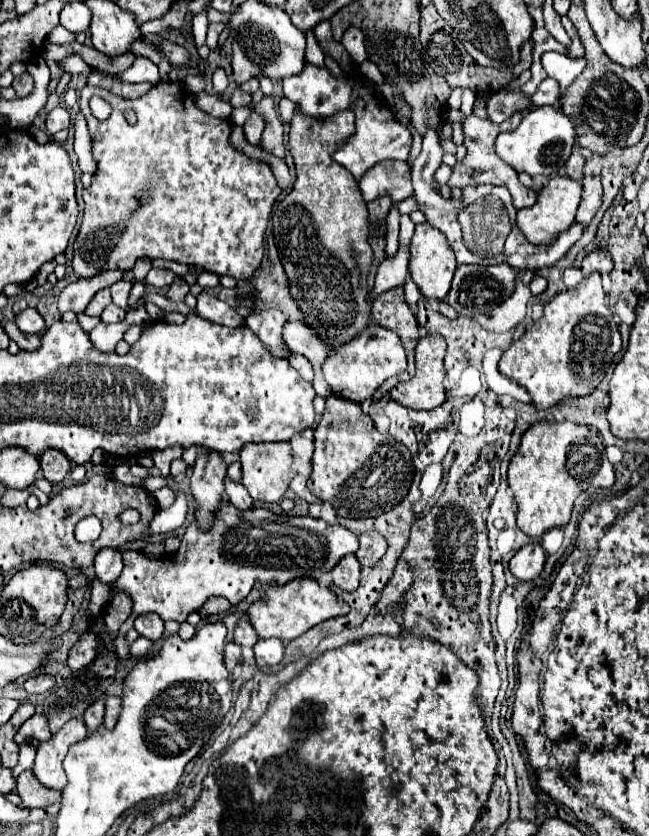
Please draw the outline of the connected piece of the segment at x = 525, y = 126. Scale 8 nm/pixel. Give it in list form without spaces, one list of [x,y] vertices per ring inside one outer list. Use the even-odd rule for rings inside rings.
[[[539,106],[539,108],[531,108],[523,116],[523,122],[517,130],[499,134],[495,142],[495,150],[499,158],[509,162],[509,166],[513,166],[517,172],[527,172],[529,176],[537,176],[537,174],[551,176],[557,174],[561,166],[565,166],[567,158],[571,156],[571,148],[575,140],[577,140],[575,126],[559,108]]]

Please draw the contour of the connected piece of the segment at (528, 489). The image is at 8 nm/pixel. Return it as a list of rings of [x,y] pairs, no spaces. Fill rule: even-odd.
[[[537,422],[523,434],[521,446],[509,464],[509,488],[513,490],[519,508],[517,526],[531,538],[539,538],[551,528],[565,528],[569,524],[573,504],[581,492],[591,486],[611,488],[613,482],[613,466],[607,460],[603,444],[595,432],[591,432],[587,426],[579,426],[573,422]]]

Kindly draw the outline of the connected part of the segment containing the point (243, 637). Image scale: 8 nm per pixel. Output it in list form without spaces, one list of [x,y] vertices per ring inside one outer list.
[[[241,618],[241,620],[235,624],[233,642],[239,644],[239,646],[249,646],[249,648],[253,648],[257,640],[259,640],[259,638],[257,638],[253,626],[247,622],[247,618]]]

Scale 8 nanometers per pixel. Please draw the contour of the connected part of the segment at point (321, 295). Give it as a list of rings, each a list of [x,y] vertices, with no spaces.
[[[297,110],[289,130],[289,152],[295,162],[297,180],[293,184],[293,190],[281,200],[281,204],[277,204],[277,210],[273,212],[273,238],[289,280],[291,298],[297,302],[303,314],[303,322],[315,330],[315,334],[325,342],[329,350],[341,348],[353,338],[357,338],[369,326],[371,316],[367,304],[367,274],[373,262],[373,248],[369,244],[369,214],[355,178],[333,160],[333,154],[353,134],[355,114],[351,110],[337,112],[335,116],[329,116],[325,120],[303,116],[303,112]]]

